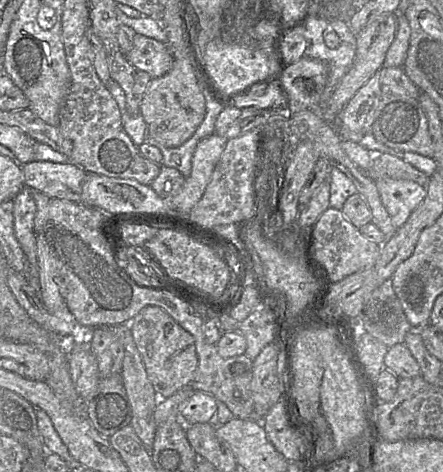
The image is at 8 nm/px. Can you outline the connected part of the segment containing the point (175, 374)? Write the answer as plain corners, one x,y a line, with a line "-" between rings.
146,306
130,322
130,331
145,366
147,377
160,399
188,387
198,366
195,340
158,306

